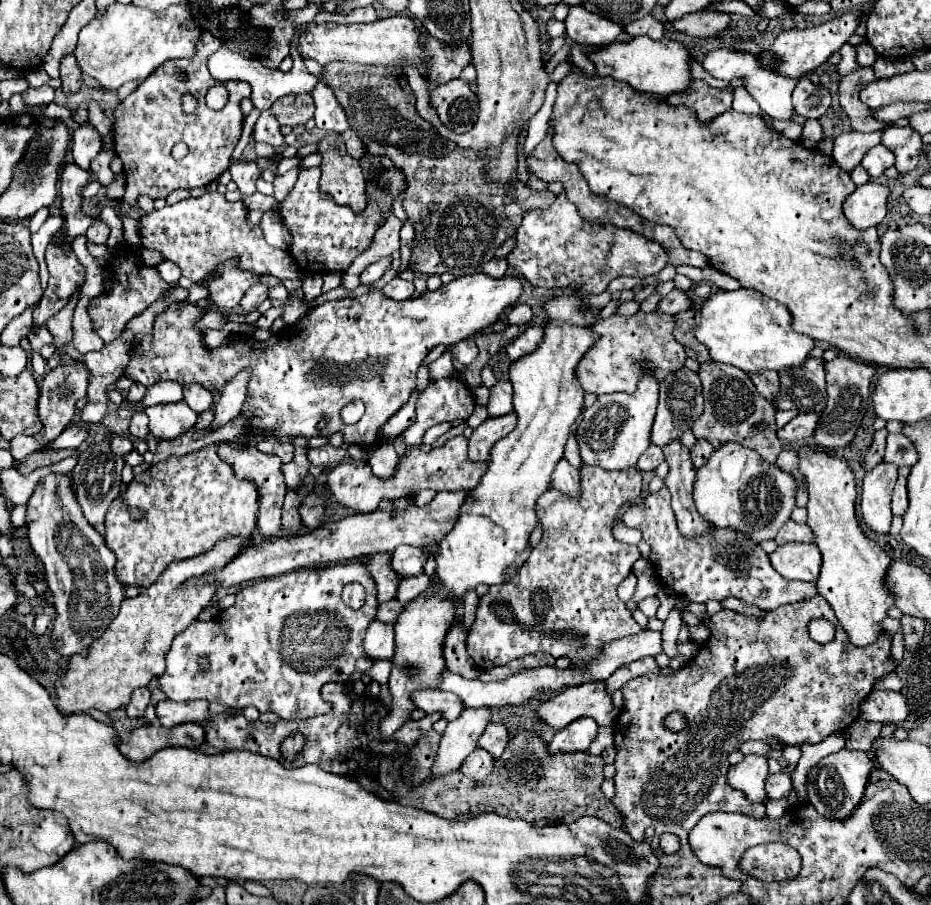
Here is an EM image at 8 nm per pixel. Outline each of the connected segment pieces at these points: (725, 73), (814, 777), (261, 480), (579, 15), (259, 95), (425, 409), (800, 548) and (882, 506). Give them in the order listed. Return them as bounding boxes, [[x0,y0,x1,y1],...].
[[703,49,797,119],[807,747,873,819],[217,441,287,535],[563,5,623,47],[209,24,319,111],[403,379,475,447],[771,543,821,581],[861,461,897,533]]

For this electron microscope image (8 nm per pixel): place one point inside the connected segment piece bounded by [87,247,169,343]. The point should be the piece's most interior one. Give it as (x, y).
(135, 286)

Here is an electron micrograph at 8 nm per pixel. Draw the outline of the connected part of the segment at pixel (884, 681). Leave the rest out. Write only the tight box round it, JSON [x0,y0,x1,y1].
[875,673,903,691]

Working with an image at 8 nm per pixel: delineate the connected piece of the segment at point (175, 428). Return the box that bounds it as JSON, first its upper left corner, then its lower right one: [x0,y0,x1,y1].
[145,401,197,439]

